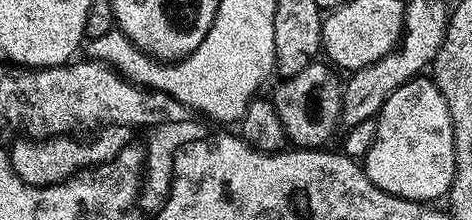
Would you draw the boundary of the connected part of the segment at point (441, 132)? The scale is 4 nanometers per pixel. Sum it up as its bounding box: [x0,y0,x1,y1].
[364,78,456,204]

